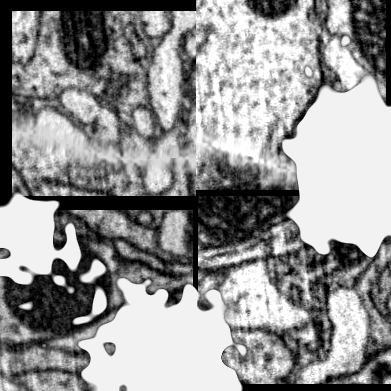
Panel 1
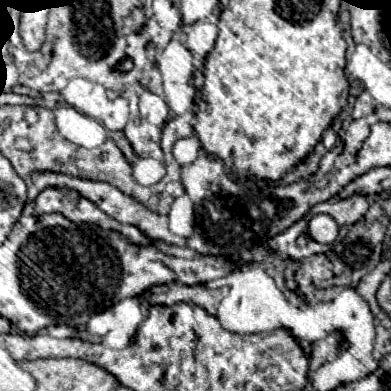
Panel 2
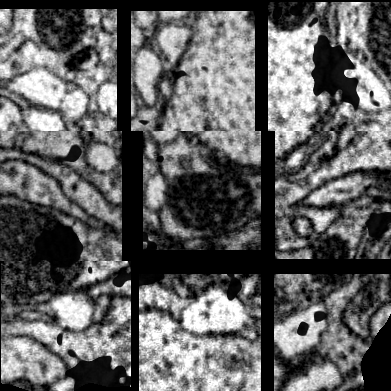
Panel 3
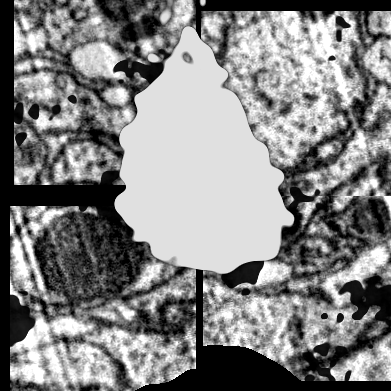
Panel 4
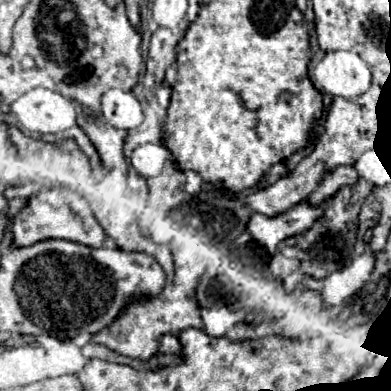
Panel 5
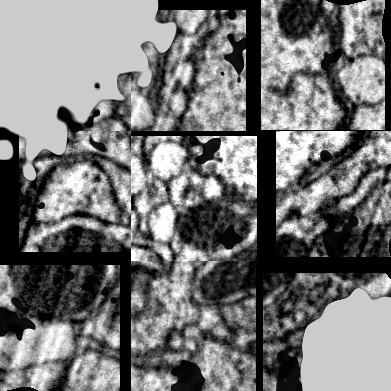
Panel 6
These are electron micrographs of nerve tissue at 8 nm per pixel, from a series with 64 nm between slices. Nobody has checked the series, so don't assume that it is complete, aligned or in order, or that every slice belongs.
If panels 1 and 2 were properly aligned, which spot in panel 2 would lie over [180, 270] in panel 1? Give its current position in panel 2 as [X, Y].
[192, 255]

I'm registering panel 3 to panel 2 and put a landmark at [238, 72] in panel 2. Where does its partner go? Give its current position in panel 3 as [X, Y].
[208, 76]

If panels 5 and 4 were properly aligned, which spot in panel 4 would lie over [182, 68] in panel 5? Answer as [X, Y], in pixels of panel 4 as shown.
[230, 48]

